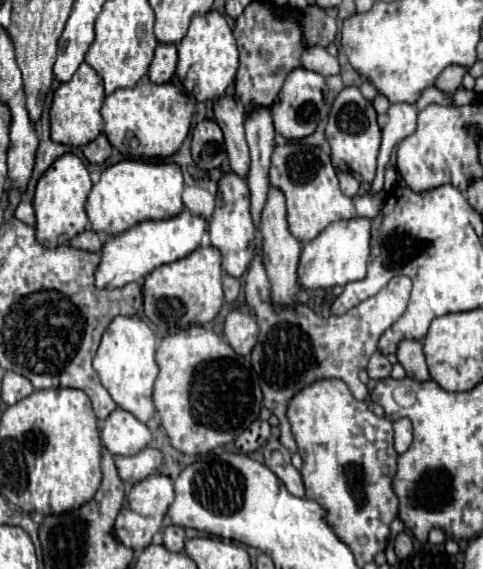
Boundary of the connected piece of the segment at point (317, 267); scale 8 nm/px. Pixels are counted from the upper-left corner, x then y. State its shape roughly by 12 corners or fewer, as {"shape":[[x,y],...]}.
{"shape":[[371,219],[331,223],[305,243],[305,289],[365,279]]}

